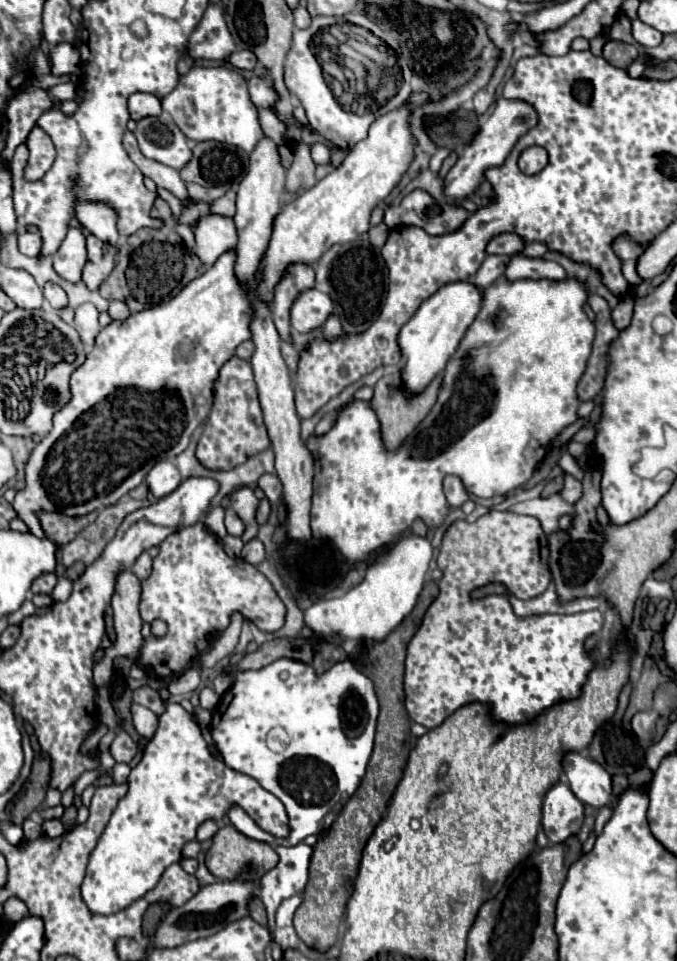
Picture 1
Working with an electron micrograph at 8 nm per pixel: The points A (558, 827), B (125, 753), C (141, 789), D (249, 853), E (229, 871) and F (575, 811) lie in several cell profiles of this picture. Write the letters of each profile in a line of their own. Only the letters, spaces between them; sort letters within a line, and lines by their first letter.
A F
B
C
D E

